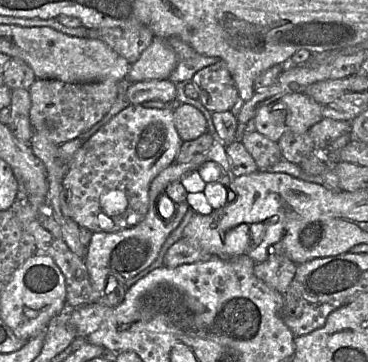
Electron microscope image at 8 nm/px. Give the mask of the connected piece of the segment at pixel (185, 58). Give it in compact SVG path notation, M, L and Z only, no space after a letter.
M172 37L167 40L177 57L177 65L168 79L175 84L178 82L191 81L195 73L199 70L214 65L219 61L216 57L207 57L198 54L179 38Z

